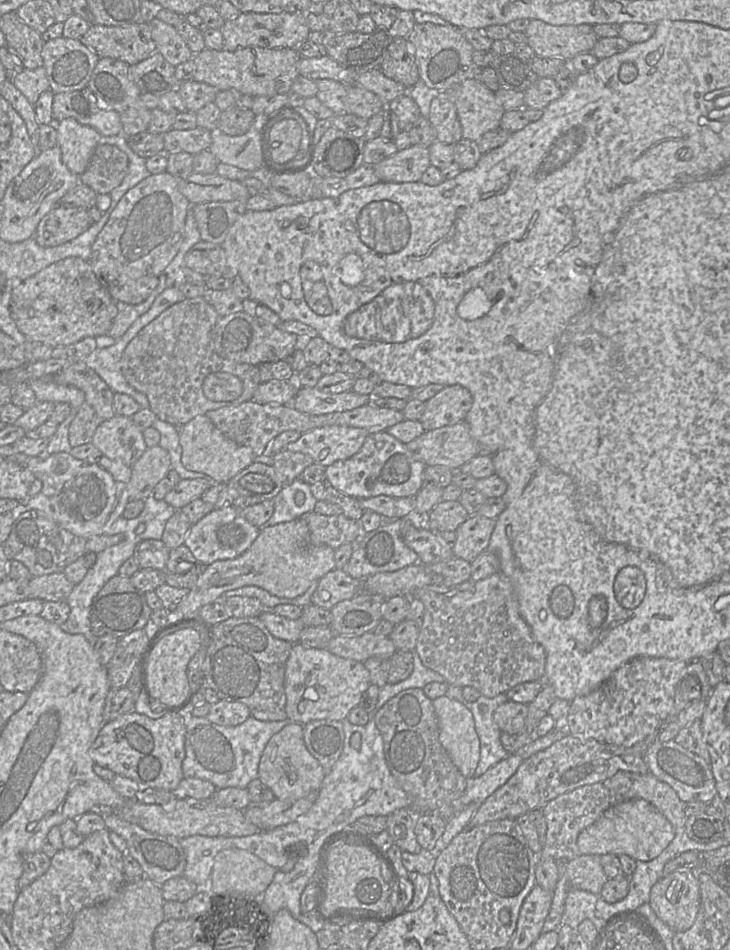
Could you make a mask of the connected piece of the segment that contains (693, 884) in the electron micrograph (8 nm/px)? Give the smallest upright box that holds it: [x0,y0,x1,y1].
[650,869,701,932]

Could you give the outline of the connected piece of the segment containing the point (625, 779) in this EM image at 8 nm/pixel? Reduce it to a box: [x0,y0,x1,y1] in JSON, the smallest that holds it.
[540,771,687,860]

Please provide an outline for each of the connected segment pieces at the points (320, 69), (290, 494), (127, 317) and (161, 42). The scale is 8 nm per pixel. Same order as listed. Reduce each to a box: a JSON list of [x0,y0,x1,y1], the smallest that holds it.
[[297,55,359,86],[259,479,318,529],[95,271,168,348],[149,17,194,67]]

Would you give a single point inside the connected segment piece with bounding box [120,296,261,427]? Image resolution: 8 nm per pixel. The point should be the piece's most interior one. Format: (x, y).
(172, 361)

